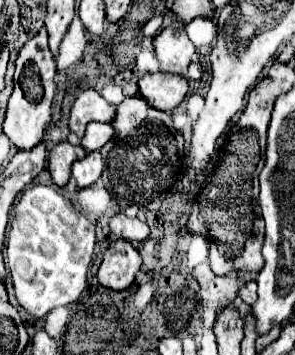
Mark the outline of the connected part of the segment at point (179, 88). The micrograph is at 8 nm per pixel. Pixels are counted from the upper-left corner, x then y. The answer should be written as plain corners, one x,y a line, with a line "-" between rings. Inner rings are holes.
148,73
138,81
138,91
158,111
172,111
188,93
188,81
180,75

